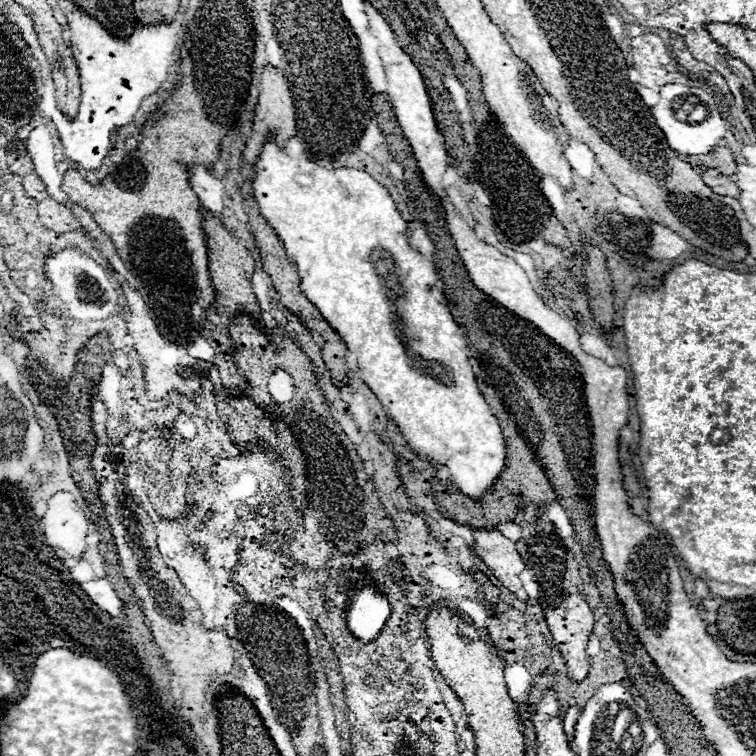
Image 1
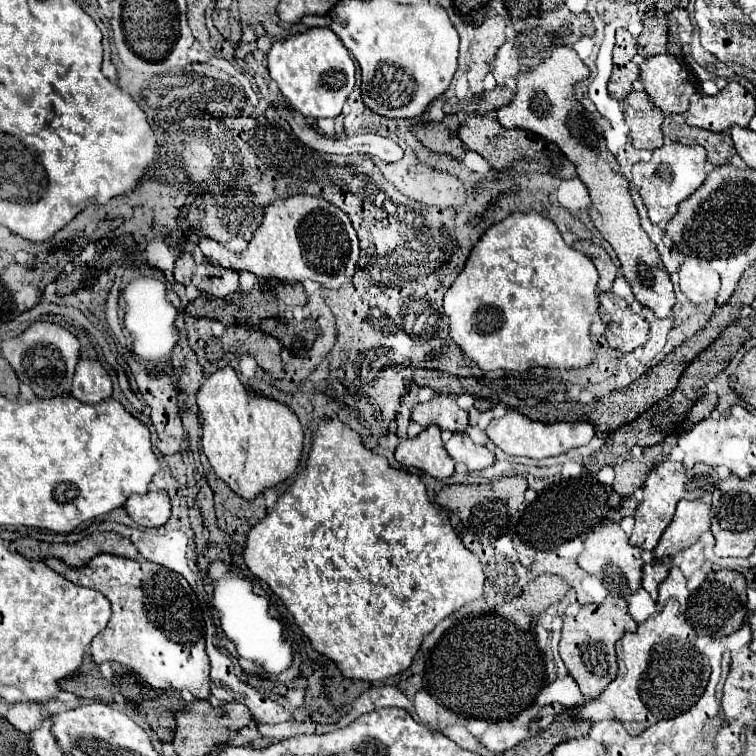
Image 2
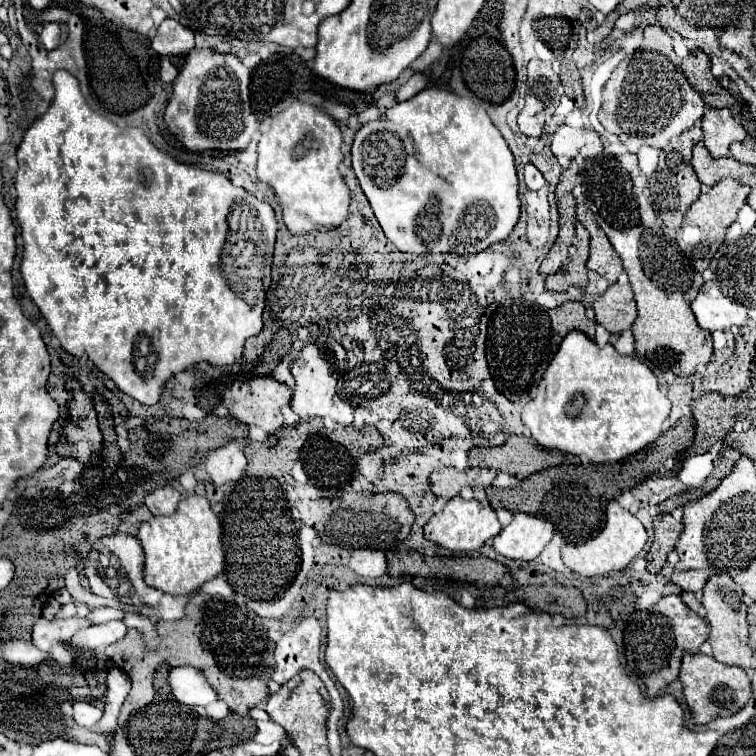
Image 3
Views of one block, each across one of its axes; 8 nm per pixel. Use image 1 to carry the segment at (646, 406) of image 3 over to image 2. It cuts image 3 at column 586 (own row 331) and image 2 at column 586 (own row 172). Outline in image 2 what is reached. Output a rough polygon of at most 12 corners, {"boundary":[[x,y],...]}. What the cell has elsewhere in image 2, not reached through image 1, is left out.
{"boundary":[[538,212],[444,296],[482,370],[586,368],[598,272]]}

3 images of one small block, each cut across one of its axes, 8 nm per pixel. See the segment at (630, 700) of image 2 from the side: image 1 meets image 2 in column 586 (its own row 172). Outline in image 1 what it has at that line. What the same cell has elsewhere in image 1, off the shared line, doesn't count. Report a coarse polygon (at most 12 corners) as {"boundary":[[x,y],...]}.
{"boundary":[[718,170],[702,172],[716,194],[738,198],[738,186]]}

